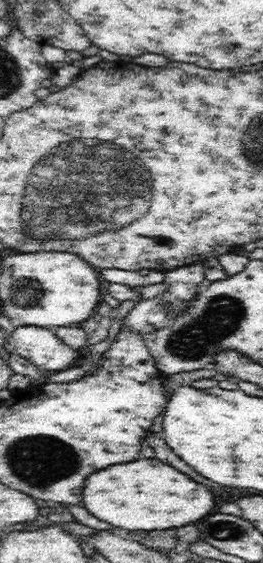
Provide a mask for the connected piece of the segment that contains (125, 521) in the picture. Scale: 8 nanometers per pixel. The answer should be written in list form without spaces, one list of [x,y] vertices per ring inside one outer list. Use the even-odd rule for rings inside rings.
[[[141,458],[131,464],[113,464],[87,478],[83,488],[85,508],[99,520],[123,530],[165,530],[201,520],[213,508],[213,494],[207,486],[191,480],[157,458]]]

